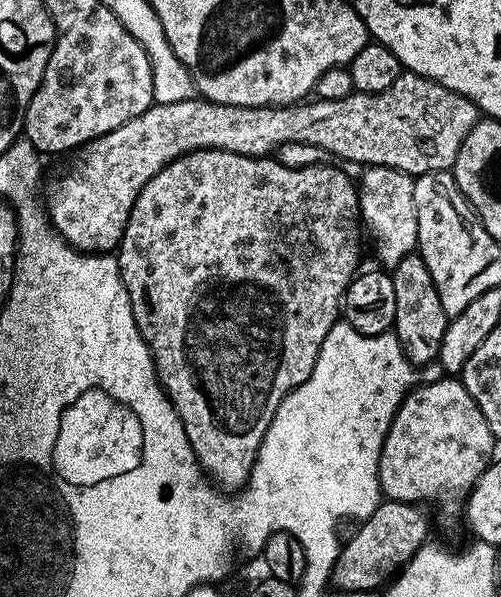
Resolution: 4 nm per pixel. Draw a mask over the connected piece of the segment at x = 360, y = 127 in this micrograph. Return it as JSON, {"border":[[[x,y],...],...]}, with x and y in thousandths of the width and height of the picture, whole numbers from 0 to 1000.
{"border":[[[812,117],[800,119],[794,137],[786,137],[786,144],[778,144],[760,154],[715,154],[705,152],[703,159],[683,164],[681,168],[641,168],[625,166],[625,174],[617,171],[593,171],[587,174],[569,174],[565,178],[537,178],[531,181],[493,181],[491,178],[459,178],[457,174],[431,174],[425,168],[409,168],[405,164],[385,164],[365,168],[363,171],[339,171],[337,174],[305,173],[301,181],[293,181],[283,191],[275,191],[275,198],[259,198],[259,204],[251,204],[244,211],[236,211],[236,218],[228,218],[220,224],[200,228],[194,235],[180,235],[166,243],[142,263],[144,276],[130,285],[128,295],[120,295],[112,302],[112,317],[96,328],[96,342],[92,335],[92,357],[106,382],[128,397],[134,409],[142,409],[146,415],[158,422],[178,425],[216,425],[226,419],[238,417],[240,400],[251,385],[251,372],[259,352],[267,345],[267,338],[275,332],[275,325],[283,318],[283,312],[291,312],[291,305],[299,305],[299,298],[307,298],[307,291],[315,291],[315,285],[323,285],[339,271],[347,271],[357,261],[369,261],[373,255],[387,251],[403,251],[405,248],[441,248],[443,251],[459,251],[475,258],[491,258],[493,261],[531,261],[541,263],[571,238],[603,238],[619,245],[635,245],[643,251],[655,255],[657,263],[679,268],[705,268],[717,278],[741,278],[745,275],[760,275],[762,278],[778,278],[792,281],[804,288],[814,288],[822,296],[834,296],[852,288],[892,288],[902,280],[902,273],[914,265],[914,255],[926,238],[930,228],[938,224],[944,211],[954,199],[954,183],[946,171],[938,171],[922,157],[914,157],[906,151],[898,151],[890,144],[882,144],[874,137],[866,137],[858,131],[838,127],[832,121]]]}

